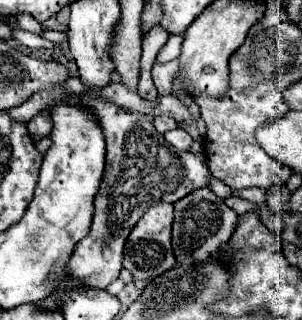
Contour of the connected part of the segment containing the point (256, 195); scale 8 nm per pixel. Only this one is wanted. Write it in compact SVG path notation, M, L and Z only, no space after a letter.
M252 187L247 189L241 189L238 191L233 191L233 194L240 196L240 198L247 199L257 206L262 206L266 204L265 200L265 189L259 187Z

